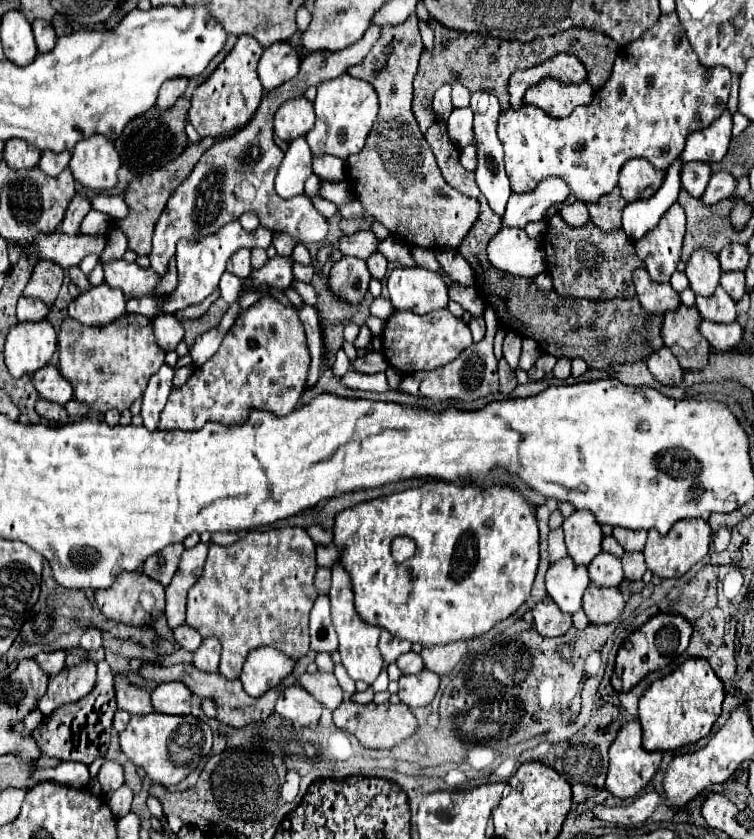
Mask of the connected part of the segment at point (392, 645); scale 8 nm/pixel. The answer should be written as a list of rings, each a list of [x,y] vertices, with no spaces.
[[[381,632],[381,638],[379,638],[379,652],[381,652],[385,664],[393,664],[401,654],[407,654],[409,650],[411,650],[409,642],[401,642],[399,638],[393,638],[391,634]]]

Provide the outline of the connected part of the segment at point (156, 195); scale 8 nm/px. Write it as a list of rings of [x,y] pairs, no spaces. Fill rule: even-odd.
[[[215,136],[215,138],[201,138],[197,144],[189,142],[187,148],[181,152],[181,156],[173,162],[169,162],[167,166],[163,168],[157,168],[155,172],[151,174],[145,174],[145,176],[139,176],[139,178],[133,178],[129,182],[129,186],[125,188],[123,192],[123,200],[129,208],[129,214],[125,218],[115,218],[115,226],[119,230],[125,232],[127,240],[129,240],[129,248],[135,250],[137,254],[151,254],[151,238],[153,238],[153,228],[155,228],[155,222],[159,218],[159,214],[163,212],[169,196],[175,192],[175,188],[191,174],[193,166],[199,162],[199,158],[213,146],[217,144],[219,140],[223,140],[225,136]]]

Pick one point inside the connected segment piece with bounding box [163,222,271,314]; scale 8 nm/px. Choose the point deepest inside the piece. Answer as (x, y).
(200, 264)

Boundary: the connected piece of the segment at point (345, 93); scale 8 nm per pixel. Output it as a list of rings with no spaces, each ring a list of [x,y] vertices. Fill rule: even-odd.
[[[345,72],[333,80],[321,82],[317,86],[317,98],[313,104],[317,122],[305,138],[315,156],[329,154],[347,160],[351,154],[359,154],[365,148],[365,142],[379,112],[379,98],[373,86],[369,86],[369,82],[353,78]]]

